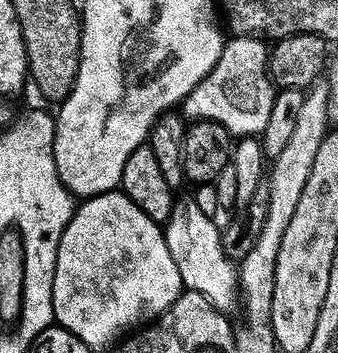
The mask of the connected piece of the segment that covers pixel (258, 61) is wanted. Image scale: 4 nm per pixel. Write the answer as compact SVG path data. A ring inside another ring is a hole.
M256 36L230 38L223 56L203 82L183 104L183 115L189 121L218 123L234 137L261 137L273 112L278 90L269 70L270 48Z

